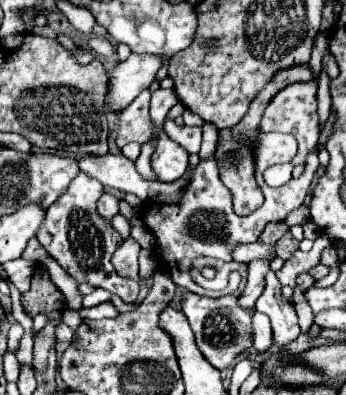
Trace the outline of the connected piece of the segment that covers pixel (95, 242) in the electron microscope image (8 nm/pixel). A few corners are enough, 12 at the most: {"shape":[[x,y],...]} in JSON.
{"shape":[[80,172],[46,210],[36,236],[78,282],[124,302],[138,280],[120,276],[122,244],[96,210],[104,188]]}

